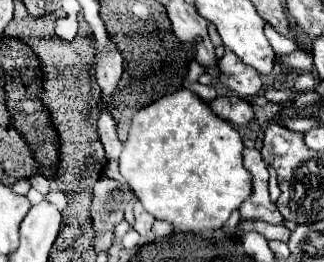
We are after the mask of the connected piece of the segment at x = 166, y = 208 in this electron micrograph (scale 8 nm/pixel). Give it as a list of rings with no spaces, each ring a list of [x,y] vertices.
[[[178,89],[162,99],[156,99],[154,103],[146,105],[144,109],[140,109],[134,117],[132,117],[132,123],[130,123],[130,133],[128,133],[128,139],[124,143],[124,151],[120,155],[120,173],[124,175],[124,179],[132,185],[134,193],[138,195],[140,203],[144,205],[144,209],[148,213],[152,213],[156,219],[164,219],[168,223],[172,223],[174,227],[182,229],[182,231],[192,231],[192,233],[208,233],[208,231],[214,231],[214,229],[220,229],[230,213],[234,209],[238,209],[242,205],[242,201],[250,195],[250,173],[246,173],[244,165],[242,165],[242,149],[244,149],[244,143],[242,143],[242,137],[240,133],[224,119],[220,119],[218,115],[214,115],[214,111],[210,109],[210,105],[206,101],[202,101],[196,93],[188,91],[188,89]]]

